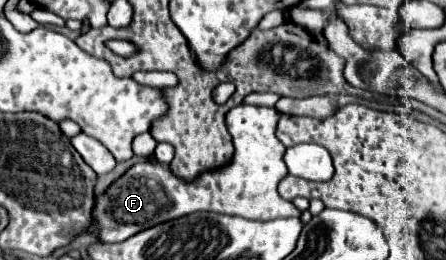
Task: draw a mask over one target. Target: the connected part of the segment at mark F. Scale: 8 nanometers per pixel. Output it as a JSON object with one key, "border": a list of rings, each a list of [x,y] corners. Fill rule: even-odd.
{"border":[[[237,105],[227,115],[227,129],[233,137],[235,153],[231,161],[223,167],[201,173],[193,181],[185,181],[171,171],[169,163],[161,161],[139,161],[129,167],[119,179],[115,179],[109,189],[95,193],[95,205],[91,211],[93,223],[87,233],[95,235],[99,243],[125,241],[137,231],[149,229],[157,223],[173,221],[195,211],[211,211],[223,215],[237,215],[245,219],[269,221],[279,217],[299,217],[301,211],[279,197],[277,185],[287,175],[283,153],[285,147],[277,139],[275,129],[281,113],[275,107],[257,105]]]}

